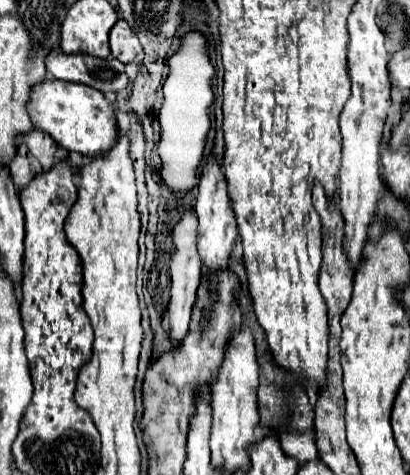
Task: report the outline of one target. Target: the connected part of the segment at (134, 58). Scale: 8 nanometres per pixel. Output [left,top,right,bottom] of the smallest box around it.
[109,19,143,65]

